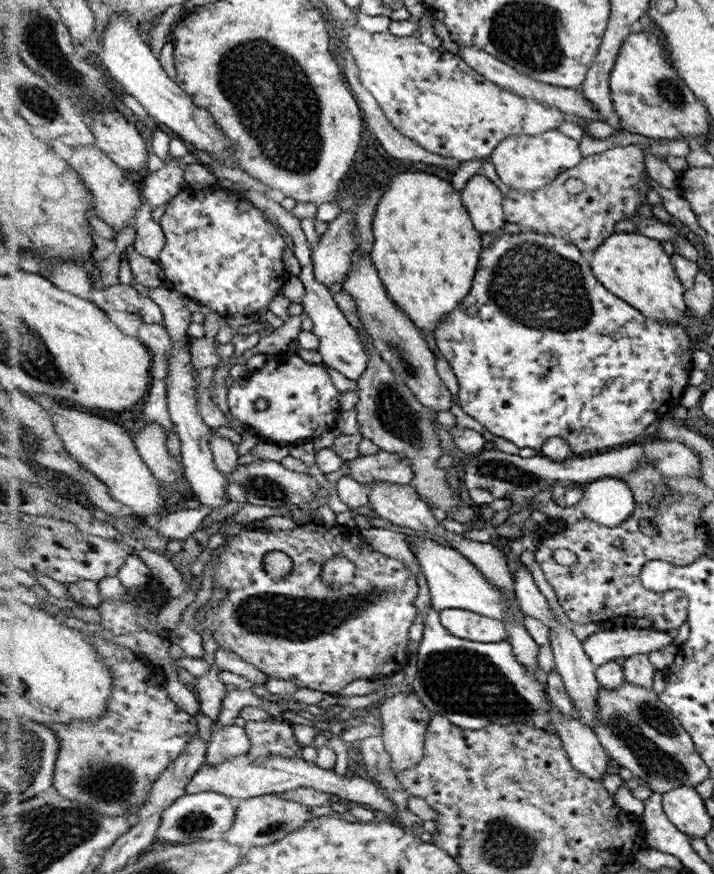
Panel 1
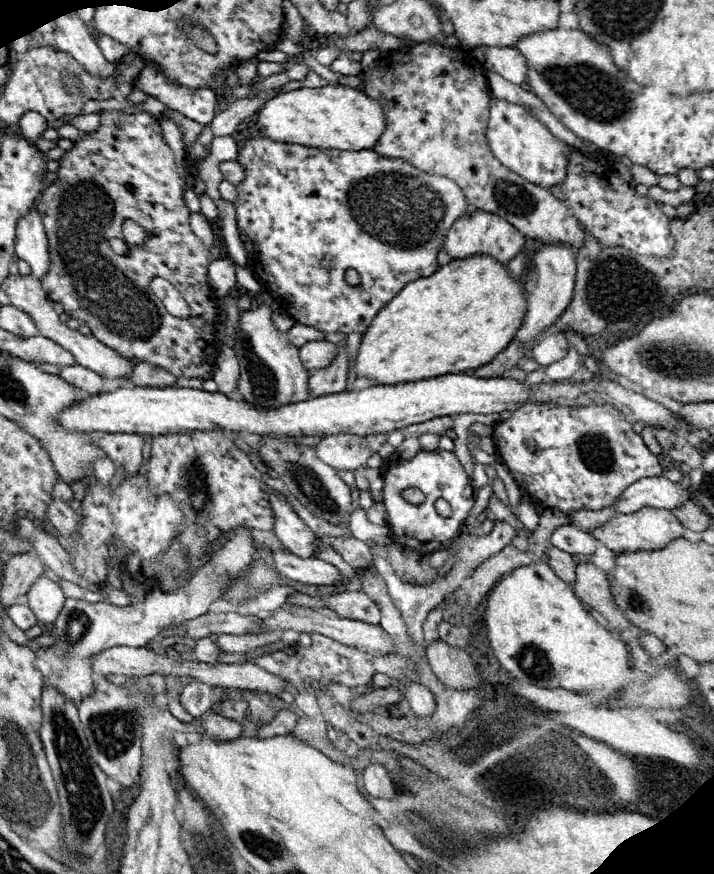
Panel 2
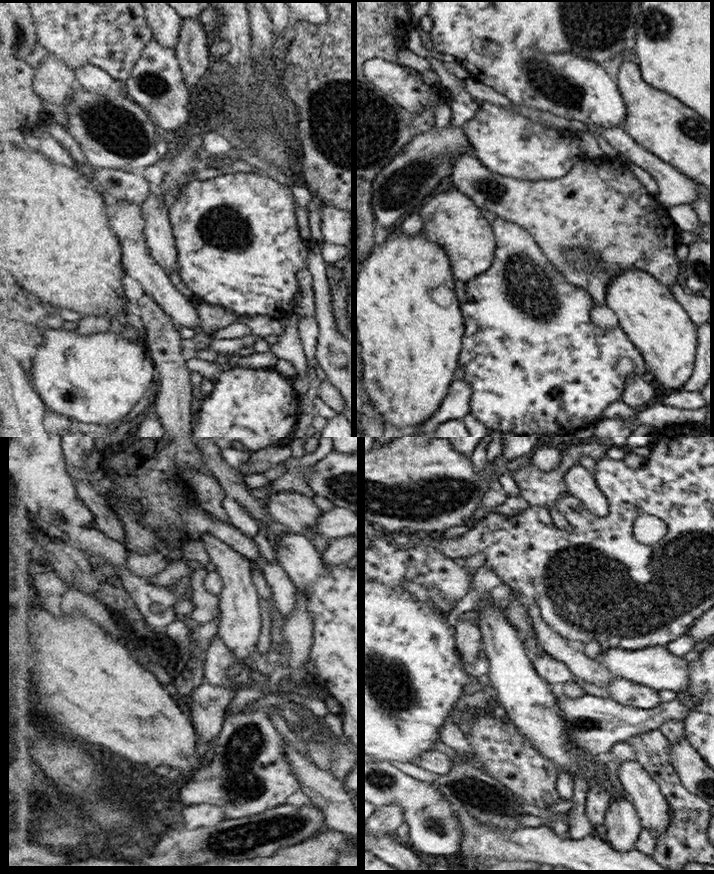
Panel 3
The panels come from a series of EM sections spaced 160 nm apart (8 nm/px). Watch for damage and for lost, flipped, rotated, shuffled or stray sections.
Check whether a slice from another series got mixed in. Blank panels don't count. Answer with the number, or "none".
none

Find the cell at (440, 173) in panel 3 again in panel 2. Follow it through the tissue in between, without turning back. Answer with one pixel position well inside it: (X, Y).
(550, 276)

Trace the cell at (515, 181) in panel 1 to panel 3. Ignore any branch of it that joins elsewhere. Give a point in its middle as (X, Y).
(508, 145)

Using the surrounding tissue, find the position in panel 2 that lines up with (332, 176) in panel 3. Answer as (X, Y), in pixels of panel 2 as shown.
(586, 328)

